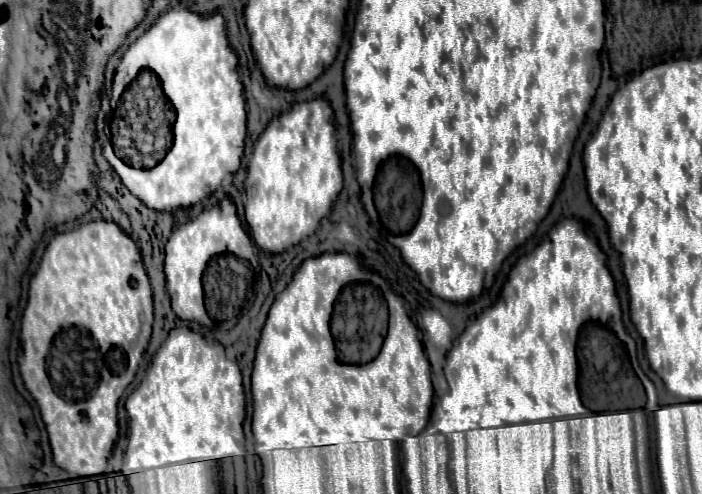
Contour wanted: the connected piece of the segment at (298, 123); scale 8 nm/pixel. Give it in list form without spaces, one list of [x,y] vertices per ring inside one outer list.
[[[324,99],[298,103],[288,113],[282,113],[276,119],[272,119],[272,123],[264,129],[258,143],[254,145],[248,163],[248,175],[244,181],[246,185],[244,209],[252,241],[266,255],[280,255],[286,249],[298,245],[304,237],[310,237],[320,225],[322,217],[328,215],[334,199],[342,189],[340,157],[336,151],[334,125],[330,121],[332,121],[332,109]]]

